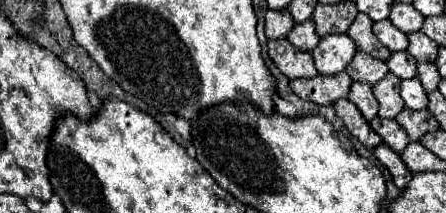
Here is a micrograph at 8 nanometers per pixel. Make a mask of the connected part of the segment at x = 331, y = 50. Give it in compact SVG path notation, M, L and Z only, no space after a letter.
M329 34L319 40L311 54L319 74L339 74L345 70L347 62L351 62L355 52L357 46L347 34Z

